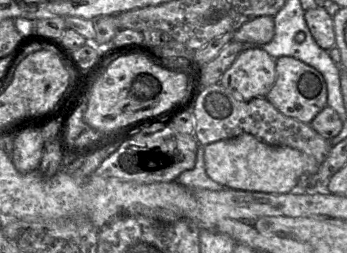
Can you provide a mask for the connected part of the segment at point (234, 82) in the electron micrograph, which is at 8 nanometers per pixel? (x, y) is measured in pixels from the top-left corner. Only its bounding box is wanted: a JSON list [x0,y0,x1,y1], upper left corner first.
[219,49,276,101]

